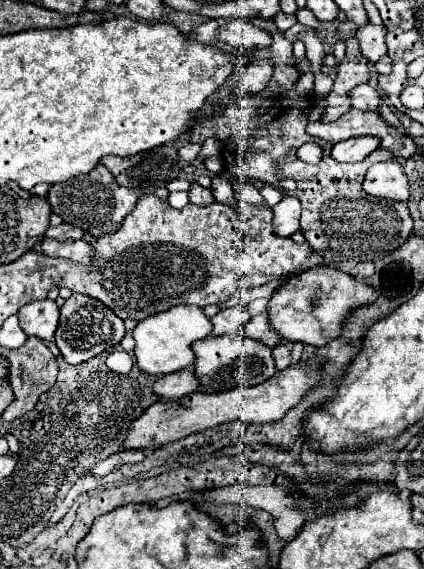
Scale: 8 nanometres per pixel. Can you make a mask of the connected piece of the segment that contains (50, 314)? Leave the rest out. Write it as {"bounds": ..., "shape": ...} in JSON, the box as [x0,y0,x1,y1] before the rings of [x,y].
{"bounds":[18,300,58,340],"shape":[[[38,300],[28,304],[18,312],[20,328],[26,336],[34,336],[38,340],[54,340],[54,332],[58,326],[58,306],[54,300]]]}

